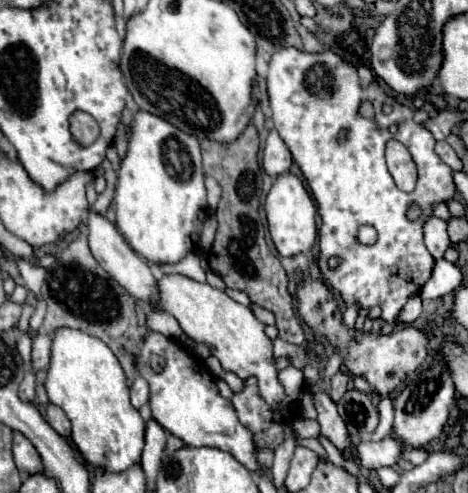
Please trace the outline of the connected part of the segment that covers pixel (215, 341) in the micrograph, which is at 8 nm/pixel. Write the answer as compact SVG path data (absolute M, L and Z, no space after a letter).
M166 274L156 282L160 294L160 306L164 312L172 314L188 338L210 346L210 352L220 360L222 368L238 374L242 380L248 376L258 378L260 396L276 406L284 398L284 388L276 378L276 368L272 364L272 342L264 334L264 324L256 320L248 306L234 302L226 292L212 288L208 282L196 282L182 274Z

